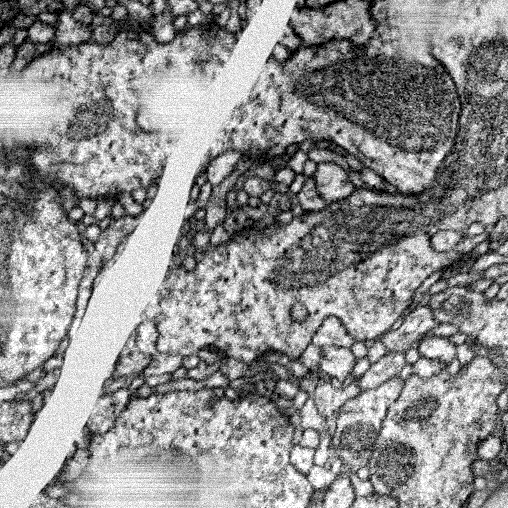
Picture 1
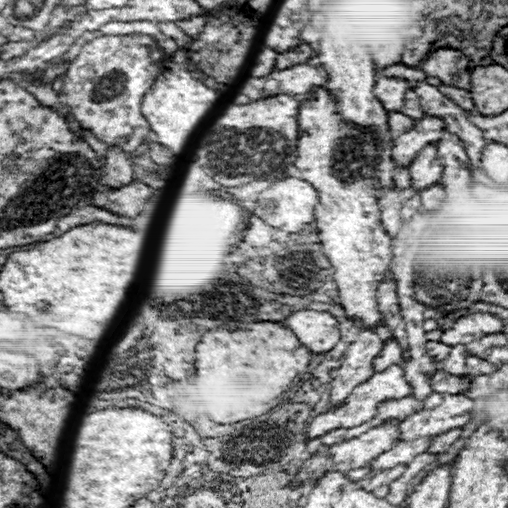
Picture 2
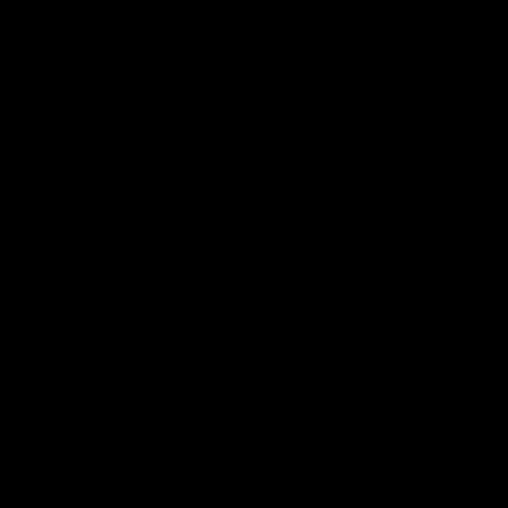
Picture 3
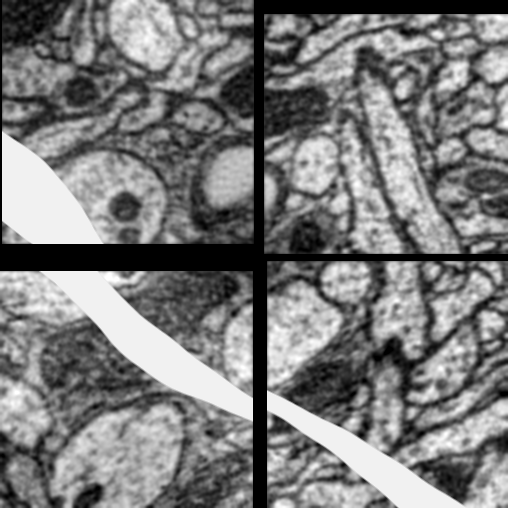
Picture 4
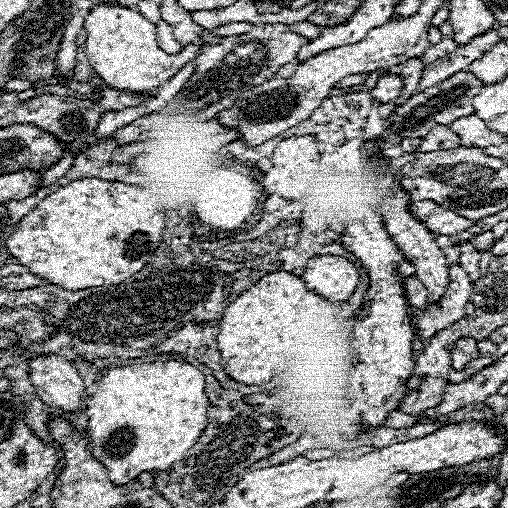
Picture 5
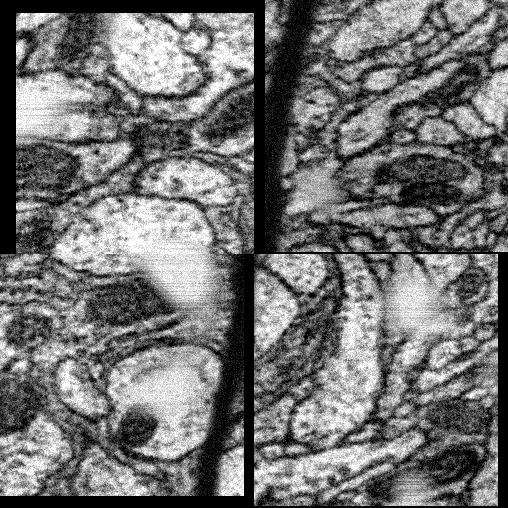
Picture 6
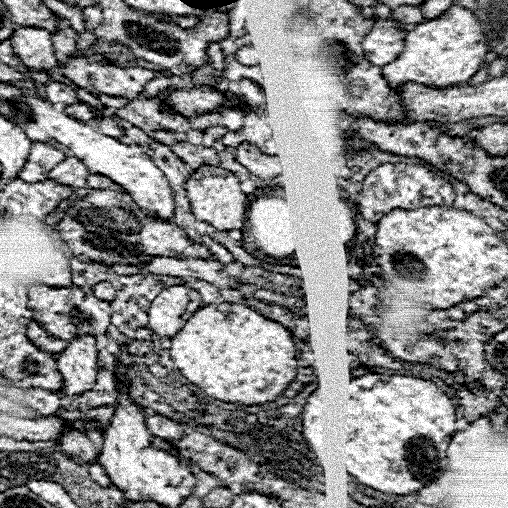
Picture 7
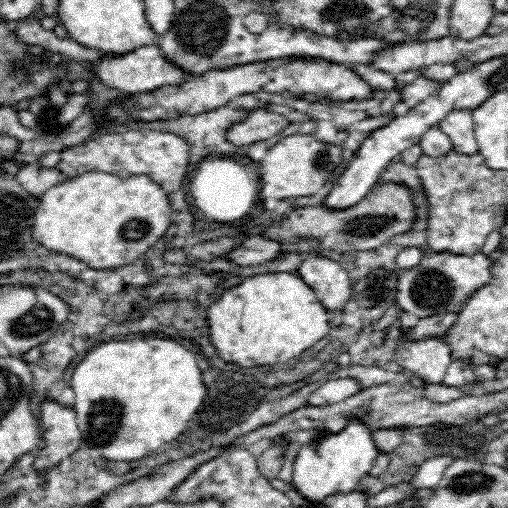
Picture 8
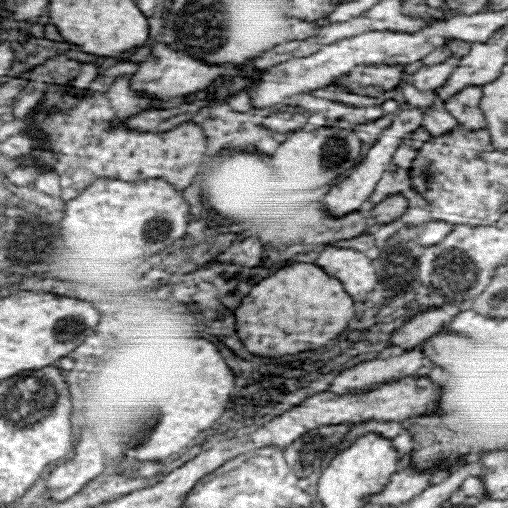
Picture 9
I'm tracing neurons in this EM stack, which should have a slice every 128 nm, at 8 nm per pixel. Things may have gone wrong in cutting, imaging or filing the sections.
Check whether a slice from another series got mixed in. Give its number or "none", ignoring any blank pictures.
1

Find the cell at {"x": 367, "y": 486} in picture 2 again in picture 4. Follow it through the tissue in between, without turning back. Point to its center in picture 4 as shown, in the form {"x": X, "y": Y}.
{"x": 463, "y": 403}

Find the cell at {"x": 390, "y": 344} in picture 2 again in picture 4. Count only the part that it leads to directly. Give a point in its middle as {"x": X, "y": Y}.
{"x": 432, "y": 270}

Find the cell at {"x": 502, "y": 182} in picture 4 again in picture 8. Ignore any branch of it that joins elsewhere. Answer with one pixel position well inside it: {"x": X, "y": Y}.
{"x": 388, "y": 210}

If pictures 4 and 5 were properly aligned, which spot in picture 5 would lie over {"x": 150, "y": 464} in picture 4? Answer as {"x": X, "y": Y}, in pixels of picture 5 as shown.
{"x": 166, "y": 427}

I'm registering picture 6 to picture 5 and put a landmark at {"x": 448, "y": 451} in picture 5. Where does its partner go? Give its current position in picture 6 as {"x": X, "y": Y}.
{"x": 421, "y": 446}

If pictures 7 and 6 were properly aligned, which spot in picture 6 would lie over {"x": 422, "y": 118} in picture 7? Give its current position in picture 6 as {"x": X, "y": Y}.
{"x": 156, "y": 107}

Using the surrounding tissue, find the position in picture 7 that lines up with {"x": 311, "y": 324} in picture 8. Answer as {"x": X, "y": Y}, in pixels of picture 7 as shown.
{"x": 178, "y": 353}

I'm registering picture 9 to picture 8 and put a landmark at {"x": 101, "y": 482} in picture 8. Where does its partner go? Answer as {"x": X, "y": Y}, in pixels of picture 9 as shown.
{"x": 132, "y": 487}

